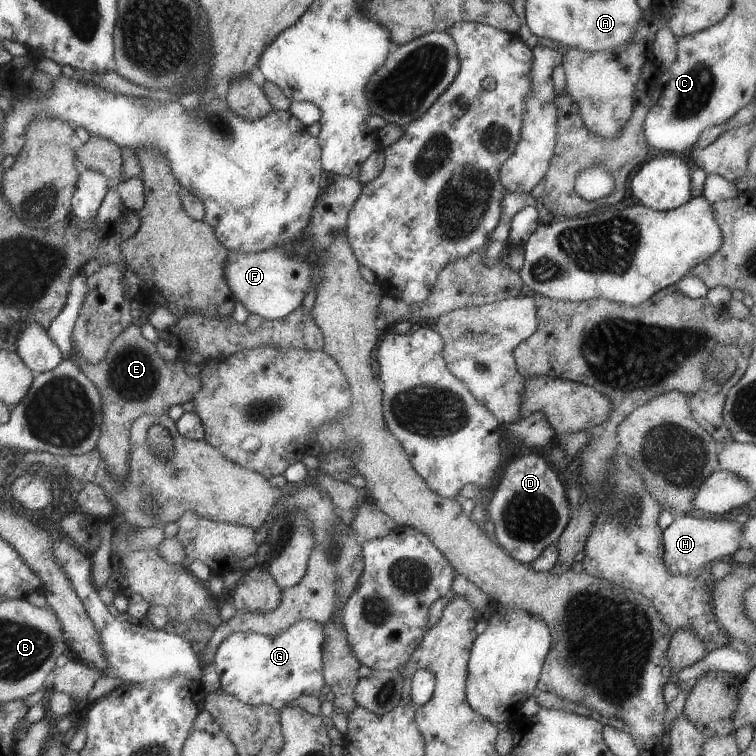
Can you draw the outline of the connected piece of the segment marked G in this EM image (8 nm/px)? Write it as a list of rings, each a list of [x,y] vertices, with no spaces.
[[[297,620],[279,634],[259,634],[253,632],[235,632],[217,646],[211,661],[212,672],[219,678],[218,692],[231,694],[243,704],[270,705],[281,709],[284,705],[301,695],[317,697],[324,685],[322,664],[325,662],[326,629],[311,620]]]

